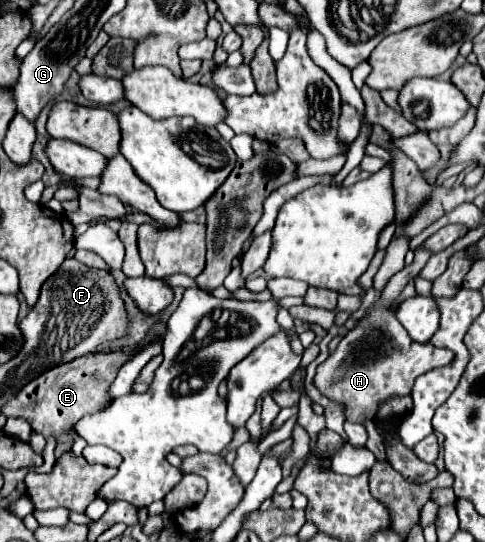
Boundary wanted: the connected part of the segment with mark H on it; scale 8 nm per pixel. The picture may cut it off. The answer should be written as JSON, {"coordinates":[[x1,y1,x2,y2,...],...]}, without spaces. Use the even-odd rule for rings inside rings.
{"coordinates":[[419,250,411,266,397,272,381,292,381,298,367,310,367,314,343,336,337,350,317,366,317,374,313,384,317,390,339,404,343,408,347,422,363,424,367,420,377,418,377,410,383,402,399,396,409,396,415,378,431,368,445,366,453,360,451,350,435,348,431,344,419,344,409,338,399,320,393,314,393,306,399,300,401,290,407,286,411,278,419,274,419,270,427,264,429,252]]}

